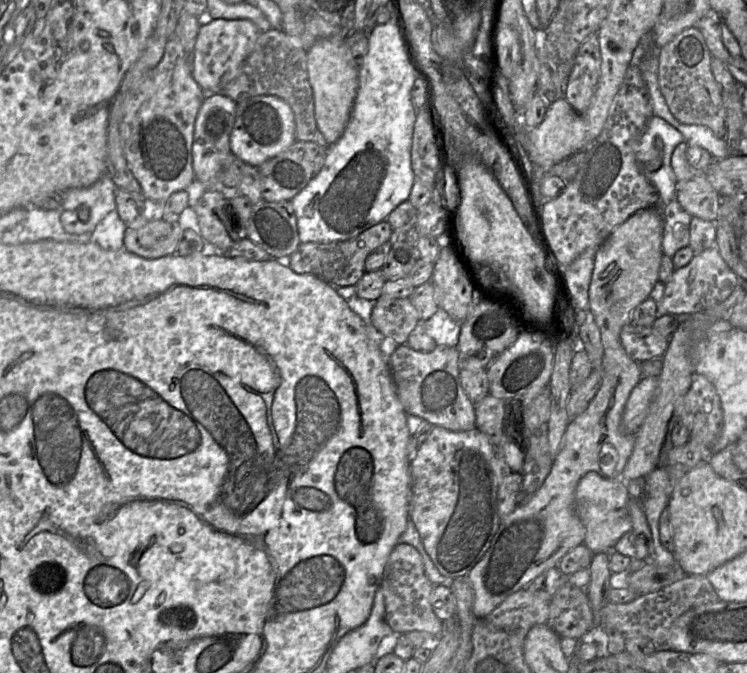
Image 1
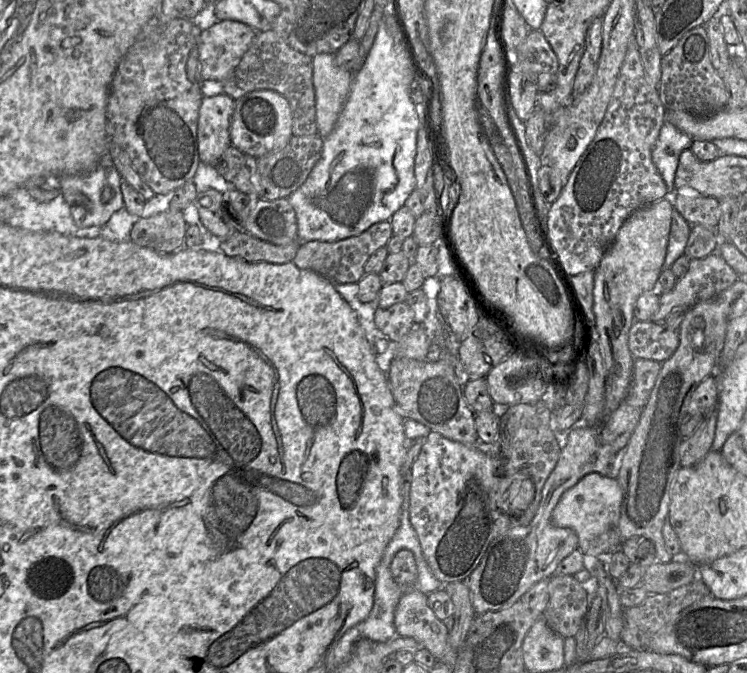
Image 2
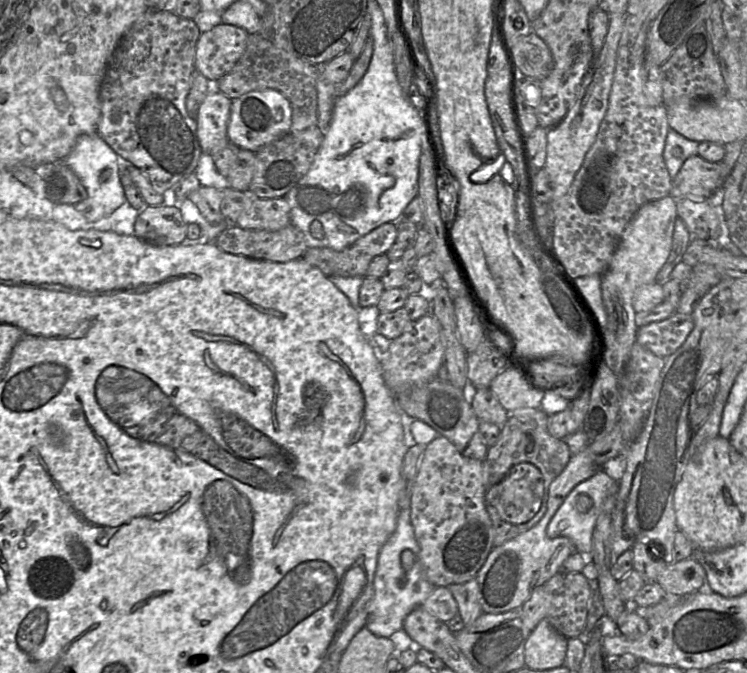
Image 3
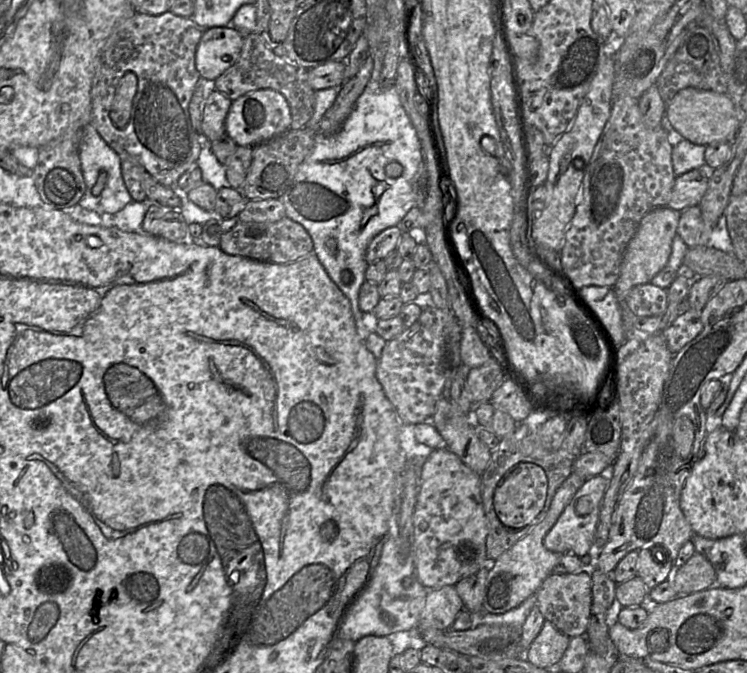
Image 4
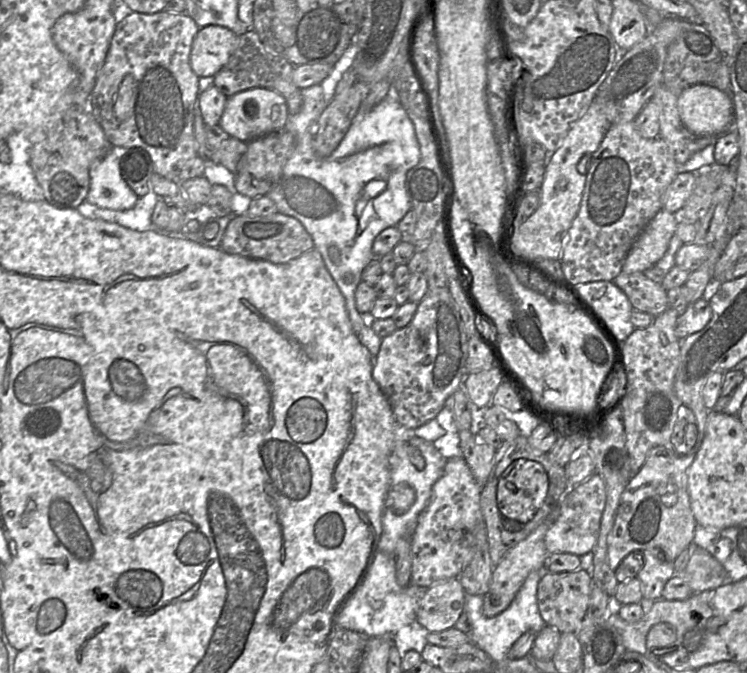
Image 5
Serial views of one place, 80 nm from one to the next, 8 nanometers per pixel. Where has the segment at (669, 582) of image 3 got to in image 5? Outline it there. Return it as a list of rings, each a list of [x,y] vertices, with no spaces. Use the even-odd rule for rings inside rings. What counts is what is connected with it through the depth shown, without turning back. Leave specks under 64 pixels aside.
[[[695,546],[692,547],[692,555],[685,570],[676,574],[682,574],[694,593],[731,582],[723,565],[708,551]]]

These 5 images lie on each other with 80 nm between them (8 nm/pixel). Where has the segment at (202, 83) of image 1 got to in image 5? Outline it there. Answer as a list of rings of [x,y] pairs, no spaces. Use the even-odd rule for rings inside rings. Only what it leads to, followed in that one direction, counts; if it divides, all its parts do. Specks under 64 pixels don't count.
[[[208,25],[195,36],[190,66],[199,78],[214,78],[228,63],[238,45],[239,36],[228,28]]]

